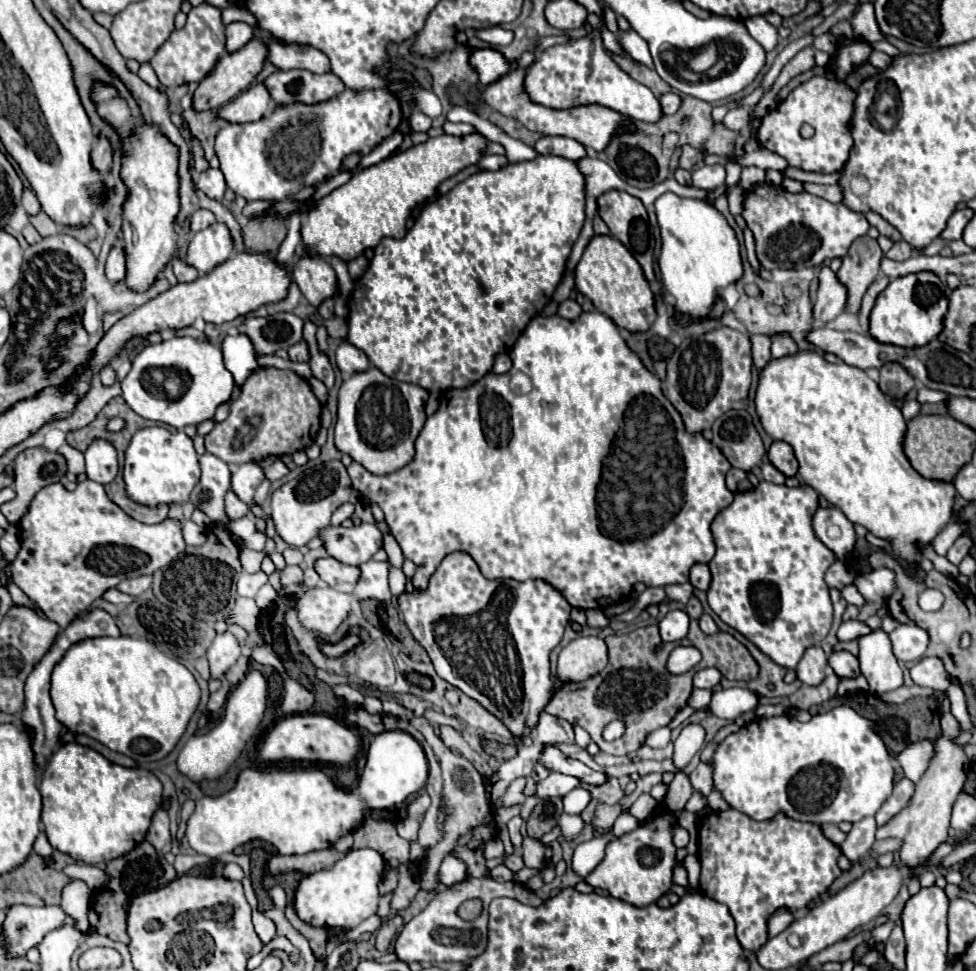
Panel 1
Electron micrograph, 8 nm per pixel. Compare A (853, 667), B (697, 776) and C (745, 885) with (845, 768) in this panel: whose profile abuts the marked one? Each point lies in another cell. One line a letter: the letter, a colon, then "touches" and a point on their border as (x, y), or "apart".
A: apart
B: touches (711, 775)
C: touches (773, 818)

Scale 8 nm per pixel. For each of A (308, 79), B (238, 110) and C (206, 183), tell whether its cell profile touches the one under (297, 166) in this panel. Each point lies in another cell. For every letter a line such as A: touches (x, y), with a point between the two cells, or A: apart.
A: touches (308, 104)
B: touches (250, 121)
C: touches (224, 176)

